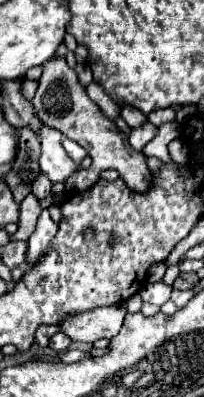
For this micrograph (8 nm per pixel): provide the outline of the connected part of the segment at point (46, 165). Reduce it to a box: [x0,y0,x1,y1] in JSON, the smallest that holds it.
[40,125,78,183]

